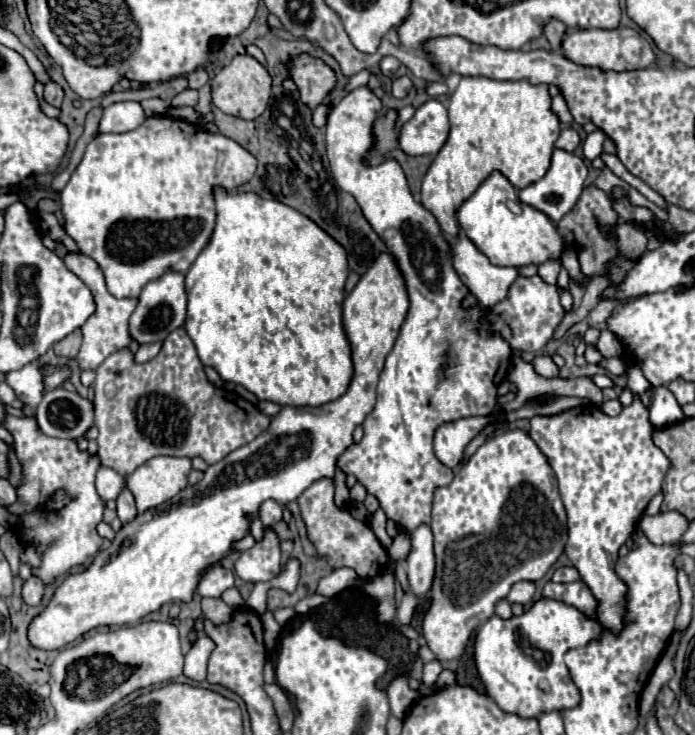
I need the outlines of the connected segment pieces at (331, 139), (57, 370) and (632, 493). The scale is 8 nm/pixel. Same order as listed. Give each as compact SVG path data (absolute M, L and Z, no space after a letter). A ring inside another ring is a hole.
M362 85L350 91L332 109L328 117L326 151L328 151L334 181L338 183L340 189L354 195L366 221L386 243L388 253L396 259L398 269L402 271L402 277L406 281L404 285L410 299L410 309L400 327L400 335L394 343L394 349L386 357L386 365L376 389L376 407L362 423L364 437L360 443L350 445L340 455L338 467L344 473L354 473L356 479L368 489L368 493L372 493L380 501L380 507L384 509L386 517L396 521L400 529L412 533L418 525L430 523L434 491L438 487L448 485L454 477L452 469L442 465L432 451L434 431L442 423L456 421L468 415L486 415L494 411L496 389L498 389L498 383L506 377L512 349L502 337L488 333L488 325L484 325L484 317L478 307L470 311L462 309L462 299L466 297L468 289L464 287L464 283L460 281L460 277L452 267L448 241L442 235L432 213L428 213L424 205L414 201L400 163L388 157L384 161L372 161L370 165L364 165L364 159L370 157L370 151L374 147L372 125L380 109L382 109L382 103L370 91L368 85Z
M46 367L46 369L42 369L42 373L44 373L46 391L52 391L52 389L60 387L70 375L70 371L66 367Z
M634 365L628 373L628 379L632 383L632 393L634 401L622 409L620 415L610 417L602 413L594 405L584 405L576 409L562 411L558 415L536 415L530 419L530 437L536 441L540 451L548 457L548 463L552 465L560 495L568 513L568 543L566 543L566 557L572 561L572 565L578 569L582 581L590 587L594 597L598 599L598 617L600 621L612 629L620 631L622 629L622 619L624 619L624 593L626 585L616 577L614 565L618 559L618 549L632 537L636 531L636 525L650 503L650 499L660 493L662 479L668 471L668 457L654 445L652 441L652 423L648 421L648 409L640 401L640 397L652 387L648 379L644 377L642 369Z

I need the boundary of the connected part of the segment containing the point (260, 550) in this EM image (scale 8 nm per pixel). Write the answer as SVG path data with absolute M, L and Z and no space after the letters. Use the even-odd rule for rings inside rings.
M266 529L264 541L244 551L236 561L236 575L248 583L270 581L280 573L280 541L272 529Z

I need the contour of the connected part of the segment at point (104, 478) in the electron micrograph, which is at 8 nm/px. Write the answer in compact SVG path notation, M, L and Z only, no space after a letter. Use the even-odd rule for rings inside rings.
M100 467L96 473L96 489L98 495L108 501L108 499L116 499L120 495L120 491L126 487L126 481L120 473L116 473L114 469L108 467Z

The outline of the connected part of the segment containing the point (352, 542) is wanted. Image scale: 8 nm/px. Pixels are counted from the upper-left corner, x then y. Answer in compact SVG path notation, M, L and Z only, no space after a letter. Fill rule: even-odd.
M320 479L312 483L298 497L300 515L306 525L310 543L316 547L316 553L324 557L334 569L352 567L362 579L376 577L388 563L388 553L376 539L368 523L362 523L350 515L348 509L340 509L334 503L334 479Z

